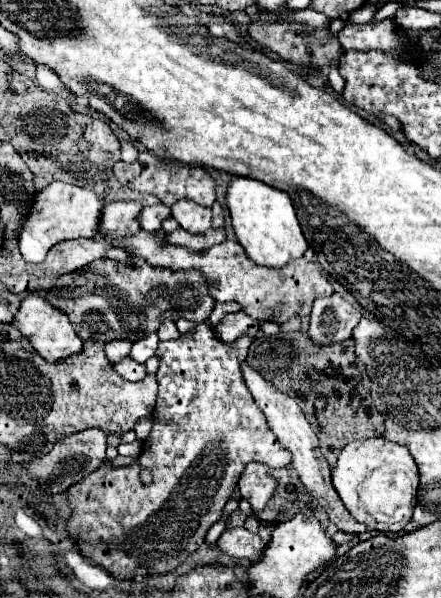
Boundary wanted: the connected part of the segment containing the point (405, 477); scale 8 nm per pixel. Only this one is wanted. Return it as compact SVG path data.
M384 437L352 441L332 469L332 485L356 521L380 533L402 533L416 507L418 467L406 447Z

